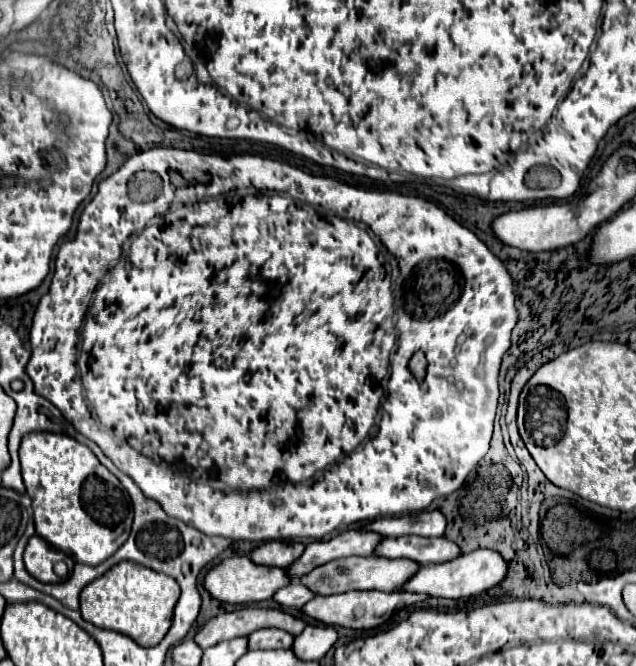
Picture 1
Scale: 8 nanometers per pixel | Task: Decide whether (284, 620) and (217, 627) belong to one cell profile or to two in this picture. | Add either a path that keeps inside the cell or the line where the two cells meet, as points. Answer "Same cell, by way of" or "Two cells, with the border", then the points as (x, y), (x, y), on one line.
Same cell, by way of (251, 624)

